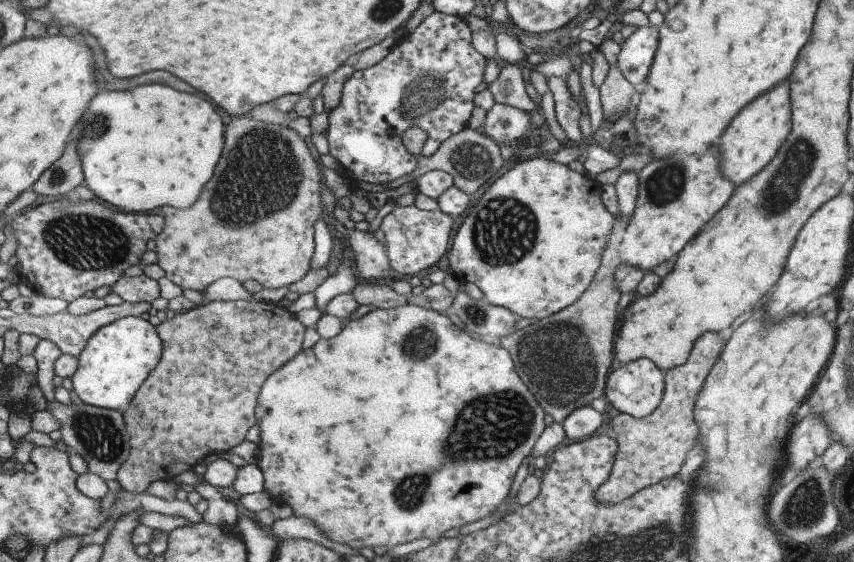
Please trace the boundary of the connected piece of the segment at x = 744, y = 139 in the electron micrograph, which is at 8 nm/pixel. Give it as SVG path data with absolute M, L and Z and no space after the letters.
M787 80L777 84L773 90L763 92L755 100L751 100L743 110L735 114L725 132L721 134L721 170L723 176L729 178L735 186L745 184L753 174L763 170L771 158L775 158L777 148L791 134L791 118L789 118L789 88Z

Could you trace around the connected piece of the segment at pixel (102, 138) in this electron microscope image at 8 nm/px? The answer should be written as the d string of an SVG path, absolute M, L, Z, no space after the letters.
M161 84L115 92L101 90L95 102L91 100L83 118L83 136L71 138L71 142L75 140L85 168L85 186L101 202L129 214L153 212L159 206L173 206L177 210L193 208L207 182L215 176L215 168L227 146L223 116L209 100Z

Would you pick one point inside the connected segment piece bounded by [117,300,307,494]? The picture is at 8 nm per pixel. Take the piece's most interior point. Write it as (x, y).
(202, 399)

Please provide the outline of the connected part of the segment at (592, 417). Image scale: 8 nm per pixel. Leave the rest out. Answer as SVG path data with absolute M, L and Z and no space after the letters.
M579 406L563 420L565 438L571 442L587 440L599 428L599 424L601 424L599 412L595 412L591 406Z

